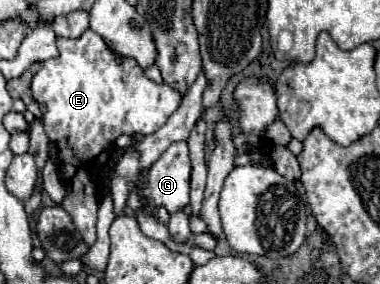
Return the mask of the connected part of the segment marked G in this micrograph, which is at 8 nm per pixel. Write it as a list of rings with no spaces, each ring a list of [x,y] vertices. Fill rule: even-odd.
[[[175,142],[171,144],[159,160],[155,160],[147,170],[147,184],[143,190],[137,190],[141,208],[145,214],[157,218],[157,208],[167,208],[169,214],[185,208],[189,204],[189,176],[191,176],[191,160],[187,154],[187,142]]]

